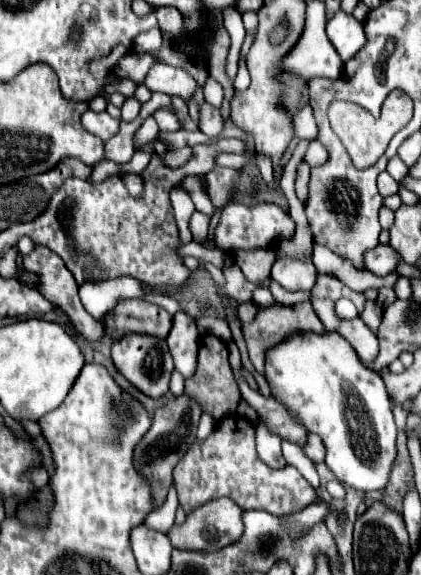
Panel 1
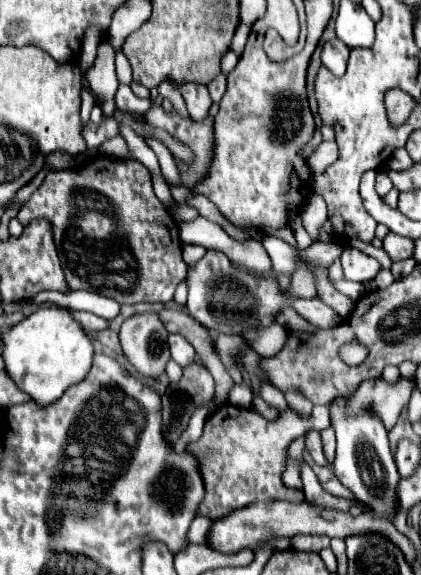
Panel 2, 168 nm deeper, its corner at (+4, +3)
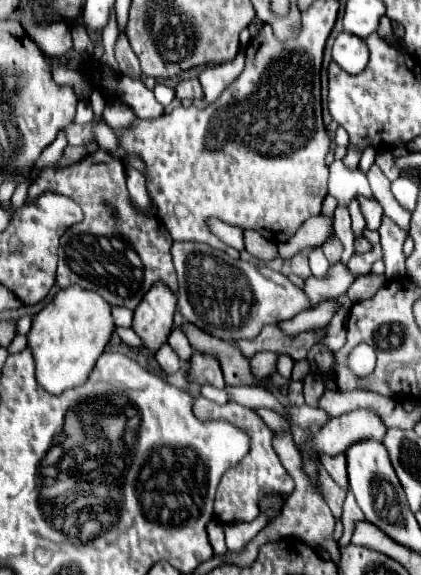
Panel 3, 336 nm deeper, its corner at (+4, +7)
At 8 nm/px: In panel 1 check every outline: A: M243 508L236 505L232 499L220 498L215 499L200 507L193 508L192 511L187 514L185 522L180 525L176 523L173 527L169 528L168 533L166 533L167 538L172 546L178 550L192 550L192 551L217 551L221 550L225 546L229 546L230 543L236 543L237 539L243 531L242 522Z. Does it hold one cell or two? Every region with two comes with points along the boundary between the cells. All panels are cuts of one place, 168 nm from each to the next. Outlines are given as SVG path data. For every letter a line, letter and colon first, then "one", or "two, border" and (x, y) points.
A: one

